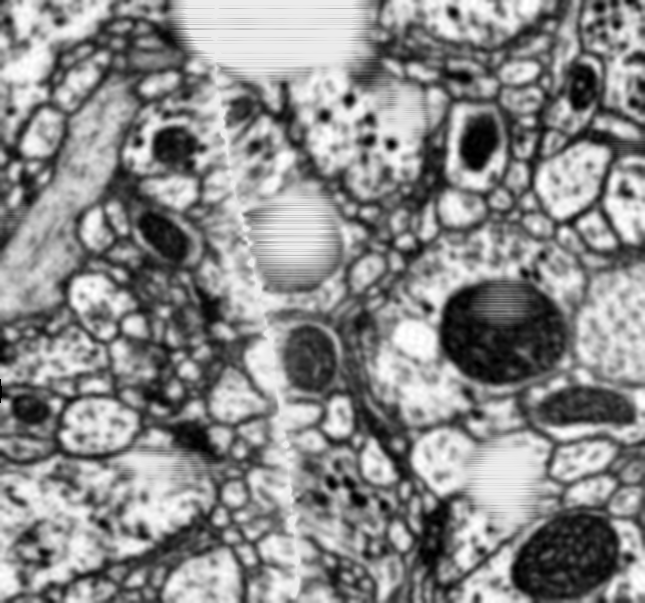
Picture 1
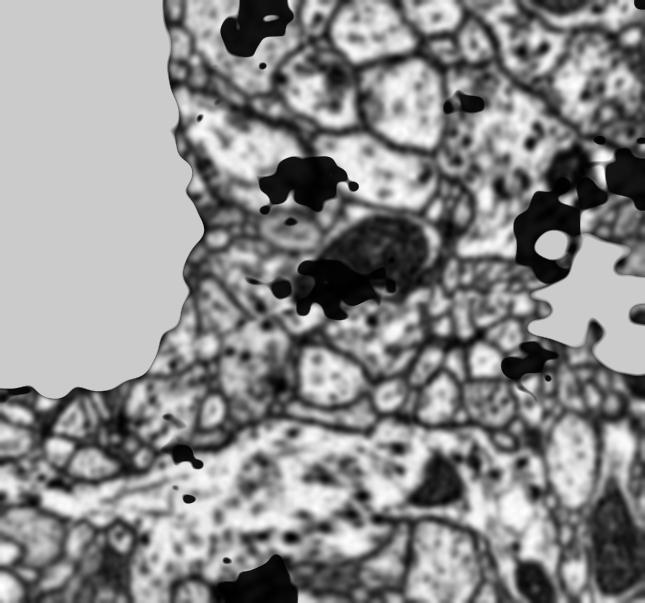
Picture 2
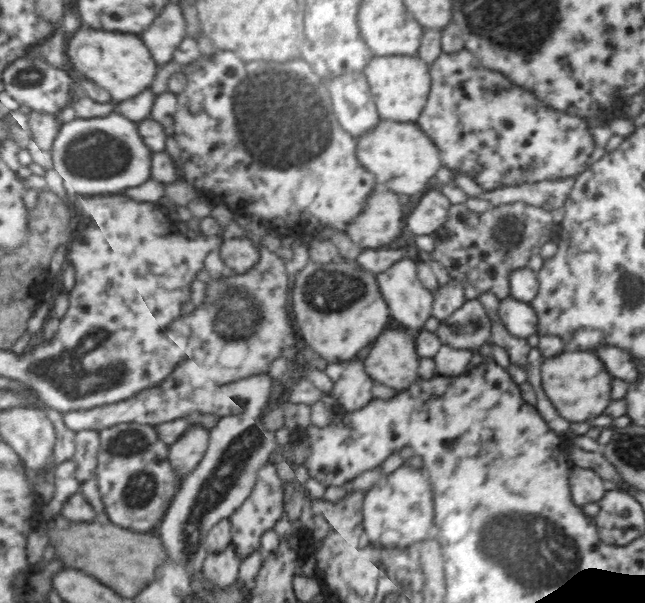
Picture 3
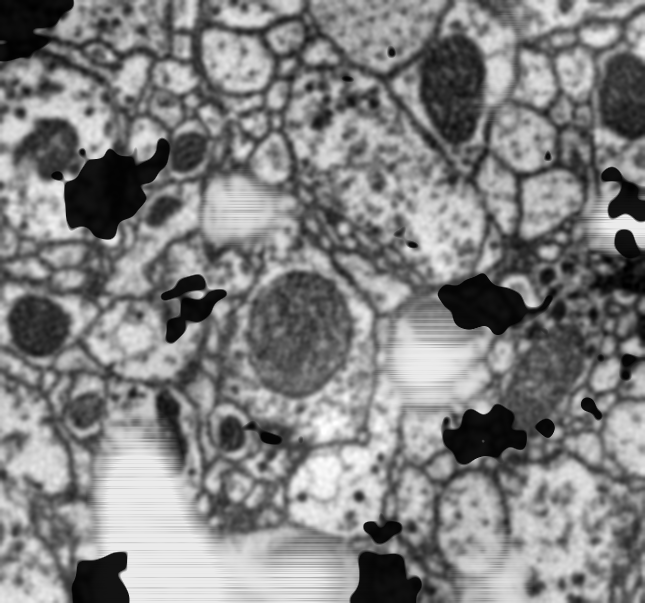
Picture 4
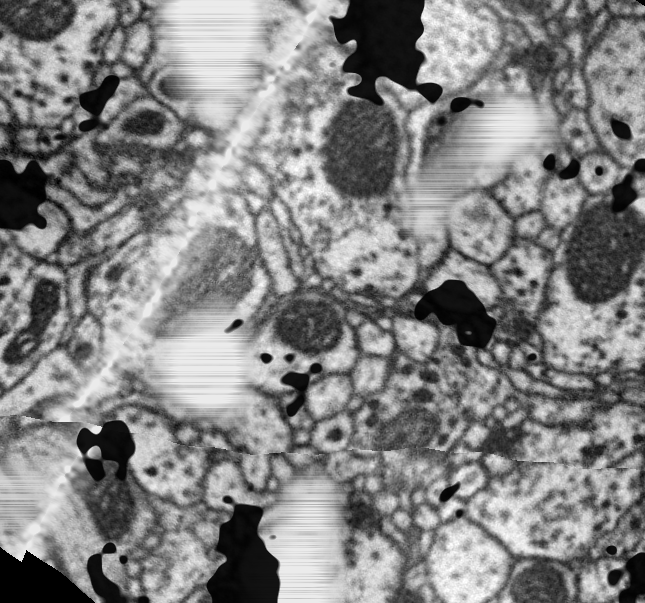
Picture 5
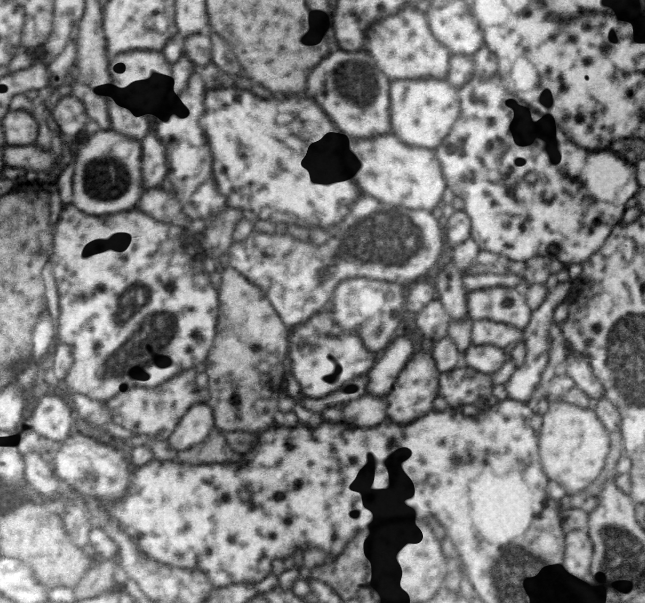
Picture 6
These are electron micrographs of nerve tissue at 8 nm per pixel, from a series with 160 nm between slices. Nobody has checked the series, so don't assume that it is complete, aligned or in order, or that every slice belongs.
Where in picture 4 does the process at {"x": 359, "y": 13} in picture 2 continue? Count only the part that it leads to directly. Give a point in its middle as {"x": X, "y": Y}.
{"x": 537, "y": 86}

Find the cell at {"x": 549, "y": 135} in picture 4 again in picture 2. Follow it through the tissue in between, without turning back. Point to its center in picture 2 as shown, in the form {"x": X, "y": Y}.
{"x": 405, "y": 103}

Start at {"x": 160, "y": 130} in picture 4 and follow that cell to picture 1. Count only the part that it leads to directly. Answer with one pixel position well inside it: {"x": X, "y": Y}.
{"x": 516, "y": 74}

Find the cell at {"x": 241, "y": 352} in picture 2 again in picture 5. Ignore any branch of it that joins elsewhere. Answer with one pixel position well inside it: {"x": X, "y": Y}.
{"x": 269, "y": 245}

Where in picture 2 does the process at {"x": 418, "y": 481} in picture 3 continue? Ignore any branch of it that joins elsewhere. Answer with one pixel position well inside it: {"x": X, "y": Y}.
{"x": 446, "y": 566}

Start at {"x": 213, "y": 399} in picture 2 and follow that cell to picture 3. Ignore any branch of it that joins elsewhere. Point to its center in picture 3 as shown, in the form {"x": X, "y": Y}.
{"x": 185, "y": 455}

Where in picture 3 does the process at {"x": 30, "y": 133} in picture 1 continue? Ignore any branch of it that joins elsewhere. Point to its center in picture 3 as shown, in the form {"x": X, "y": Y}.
{"x": 240, "y": 446}

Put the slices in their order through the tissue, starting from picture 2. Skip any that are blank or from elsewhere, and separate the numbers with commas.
2, 6, 3, 1, 5, 4

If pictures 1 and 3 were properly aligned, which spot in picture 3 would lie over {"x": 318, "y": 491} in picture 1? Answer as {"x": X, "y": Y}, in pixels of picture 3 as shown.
{"x": 476, "y": 278}

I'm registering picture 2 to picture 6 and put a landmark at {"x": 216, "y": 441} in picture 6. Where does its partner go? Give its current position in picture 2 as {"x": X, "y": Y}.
{"x": 220, "y": 437}

